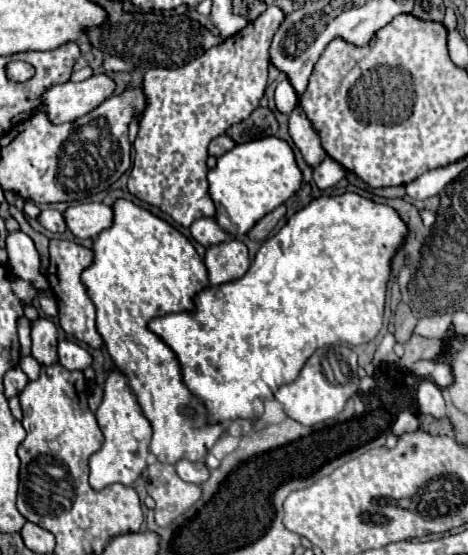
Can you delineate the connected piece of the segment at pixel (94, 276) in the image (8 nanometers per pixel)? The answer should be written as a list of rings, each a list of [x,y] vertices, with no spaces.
[[[116,199],[112,211],[114,211],[112,227],[100,231],[98,237],[92,239],[94,259],[82,271],[82,283],[96,307],[96,329],[104,339],[112,361],[128,377],[128,385],[134,391],[144,417],[150,421],[152,427],[150,451],[156,455],[156,459],[172,465],[180,459],[202,461],[210,451],[210,447],[224,435],[224,425],[218,423],[208,425],[204,403],[200,403],[200,399],[196,399],[182,383],[180,363],[176,355],[160,337],[148,331],[146,325],[154,317],[194,309],[194,295],[208,287],[206,267],[198,257],[196,249],[192,247],[192,243],[168,221],[156,217],[152,211],[128,199]]]

